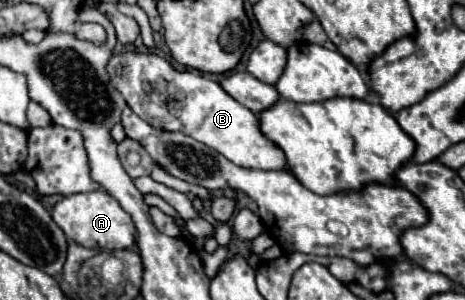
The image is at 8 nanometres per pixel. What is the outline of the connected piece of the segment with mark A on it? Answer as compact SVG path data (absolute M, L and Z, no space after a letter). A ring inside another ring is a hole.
M104 189L64 197L62 201L58 201L54 205L52 219L64 231L68 241L74 241L74 243L88 247L88 249L104 249L104 251L128 249L136 241L136 227L134 227L132 217Z

